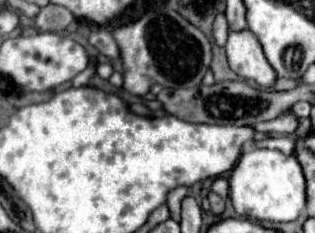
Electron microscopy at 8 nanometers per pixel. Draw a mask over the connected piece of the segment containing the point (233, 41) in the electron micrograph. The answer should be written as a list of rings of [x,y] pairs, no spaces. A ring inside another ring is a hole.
[[[244,28],[240,32],[230,32],[226,42],[226,56],[230,68],[240,74],[244,80],[254,82],[262,88],[270,88],[276,72],[268,64],[262,46],[252,30]]]

